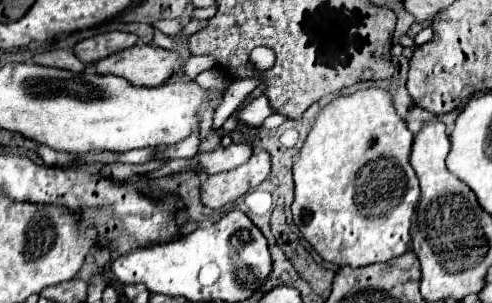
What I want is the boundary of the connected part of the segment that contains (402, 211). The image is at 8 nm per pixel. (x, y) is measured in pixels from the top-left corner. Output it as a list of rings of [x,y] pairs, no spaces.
[[[360,89],[350,97],[334,99],[322,109],[294,159],[296,197],[292,215],[304,239],[324,261],[340,267],[366,267],[372,263],[388,263],[410,249],[410,225],[420,199],[418,179],[410,165],[412,143],[414,137],[406,123],[396,115],[390,95],[384,89]]]

